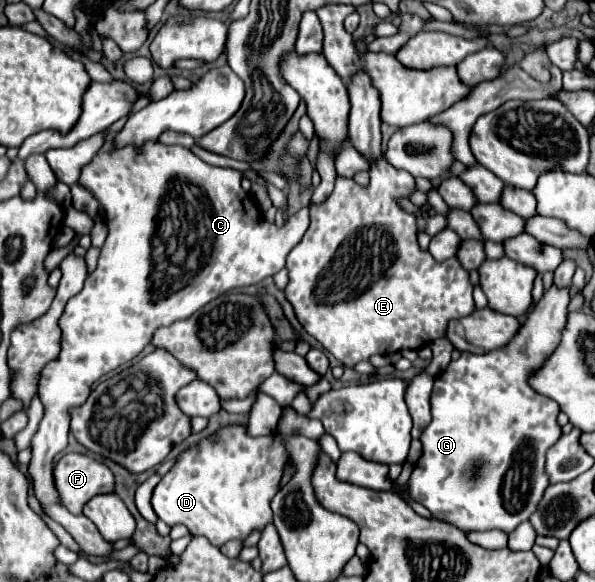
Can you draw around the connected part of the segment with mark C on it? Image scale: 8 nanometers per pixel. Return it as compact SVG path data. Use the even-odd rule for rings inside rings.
M146 143L142 149L124 147L114 153L100 151L80 175L80 183L96 195L104 205L104 221L108 225L108 239L102 247L96 271L86 279L84 289L72 297L60 319L62 327L62 351L48 363L42 371L38 397L44 405L44 419L40 421L38 433L32 437L32 461L30 477L34 481L34 491L46 513L58 521L76 543L92 557L110 557L114 545L108 543L96 525L84 515L72 515L68 509L60 507L52 467L54 457L66 447L70 431L70 409L80 407L88 395L90 387L106 373L118 369L120 365L134 359L146 345L158 327L172 325L174 321L188 319L200 307L216 299L228 289L246 287L260 283L262 279L276 275L284 269L288 251L302 239L308 229L308 209L300 209L290 215L290 219L278 227L274 223L260 219L260 209L250 203L248 193L240 187L242 173L230 167L216 167L204 163L190 149L180 145Z

